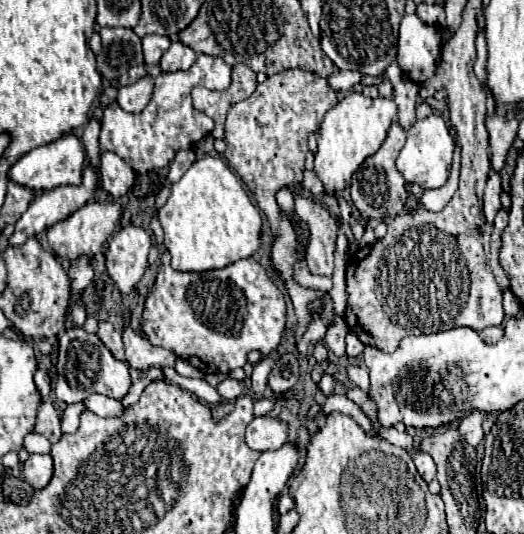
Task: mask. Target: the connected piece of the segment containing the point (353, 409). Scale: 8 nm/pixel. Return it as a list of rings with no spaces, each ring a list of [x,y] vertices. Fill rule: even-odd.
[[[329,395],[323,407],[313,405],[313,407],[309,409],[309,417],[315,419],[315,417],[319,417],[321,411],[323,411],[325,415],[329,415],[329,413],[333,413],[333,411],[339,411],[339,413],[343,413],[343,415],[349,415],[349,417],[353,417],[353,419],[359,423],[359,427],[361,427],[367,435],[375,435],[375,427],[373,427],[373,423],[371,423],[371,419],[365,415],[365,411],[363,411],[357,403],[353,403],[351,399],[347,399],[345,395]]]

